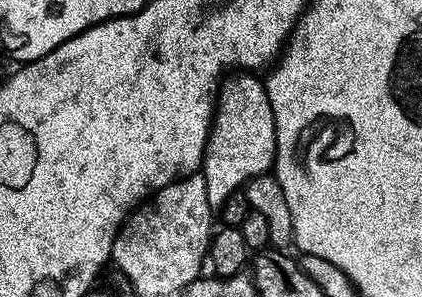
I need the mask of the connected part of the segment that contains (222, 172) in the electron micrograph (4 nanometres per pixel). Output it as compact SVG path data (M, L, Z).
M257 74L237 75L241 76L220 81L213 122L209 126L207 146L199 169L200 175L205 177L207 202L214 210L220 210L231 194L242 191L251 178L266 175L277 163L275 114L267 98L265 80Z

